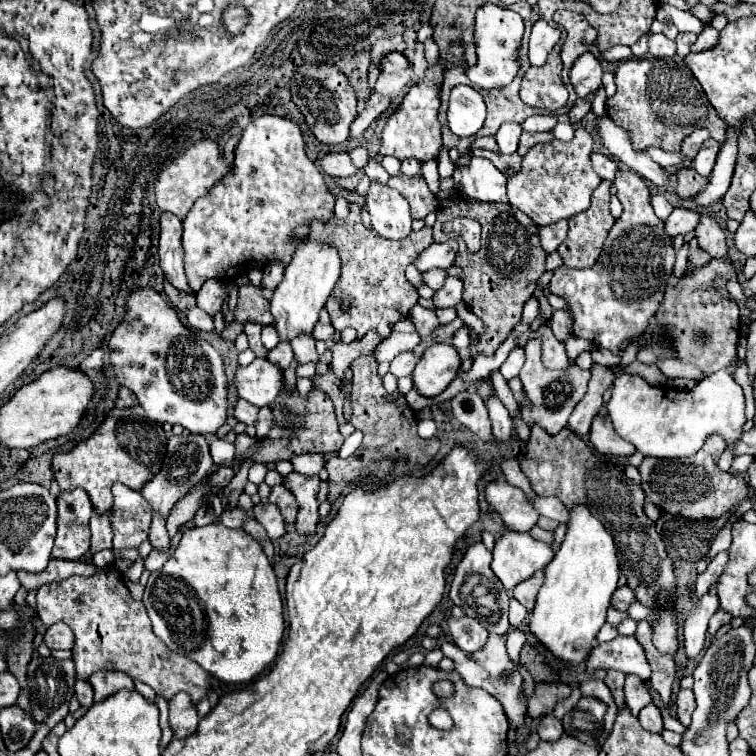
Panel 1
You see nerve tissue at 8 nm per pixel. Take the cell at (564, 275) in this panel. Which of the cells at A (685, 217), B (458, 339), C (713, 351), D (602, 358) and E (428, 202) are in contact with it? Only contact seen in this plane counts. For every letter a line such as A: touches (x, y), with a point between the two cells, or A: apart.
A: touches (665, 231)
B: apart
C: touches (662, 299)
D: touches (607, 350)
E: apart

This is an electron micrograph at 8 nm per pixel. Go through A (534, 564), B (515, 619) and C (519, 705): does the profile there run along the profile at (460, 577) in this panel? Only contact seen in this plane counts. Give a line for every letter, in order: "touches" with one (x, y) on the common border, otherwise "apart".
A: touches (496, 575)
B: touches (507, 613)
C: touches (498, 634)

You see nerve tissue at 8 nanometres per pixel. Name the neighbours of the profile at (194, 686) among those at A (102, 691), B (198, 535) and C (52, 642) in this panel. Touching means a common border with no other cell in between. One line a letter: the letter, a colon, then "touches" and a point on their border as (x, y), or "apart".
A: touches (111, 670)
B: touches (168, 647)
C: touches (71, 629)

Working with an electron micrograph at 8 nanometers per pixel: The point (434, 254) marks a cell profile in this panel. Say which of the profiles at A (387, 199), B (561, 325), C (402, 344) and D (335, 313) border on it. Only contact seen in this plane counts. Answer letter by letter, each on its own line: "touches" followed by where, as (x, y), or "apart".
A: apart
B: apart
C: apart
D: touches (422, 251)

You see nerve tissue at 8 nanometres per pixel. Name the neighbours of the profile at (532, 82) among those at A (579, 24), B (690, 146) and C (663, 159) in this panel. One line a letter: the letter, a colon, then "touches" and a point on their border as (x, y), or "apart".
A: touches (561, 71)
B: apart
C: apart

